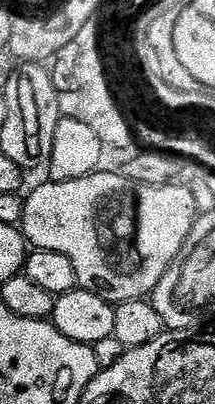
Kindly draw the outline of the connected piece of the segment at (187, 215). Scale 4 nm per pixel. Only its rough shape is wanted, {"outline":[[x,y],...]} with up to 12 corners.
{"outline":[[42,181],[19,226],[80,289],[145,300],[199,217],[180,184]]}

